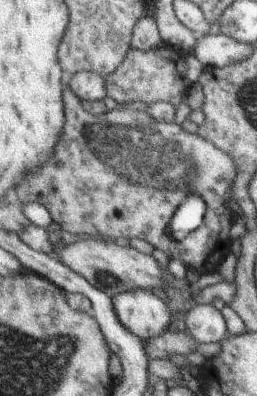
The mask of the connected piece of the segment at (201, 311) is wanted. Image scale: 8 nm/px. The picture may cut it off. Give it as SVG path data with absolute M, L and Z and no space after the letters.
M195 304L183 318L188 335L196 343L220 342L226 338L225 320L211 304Z

